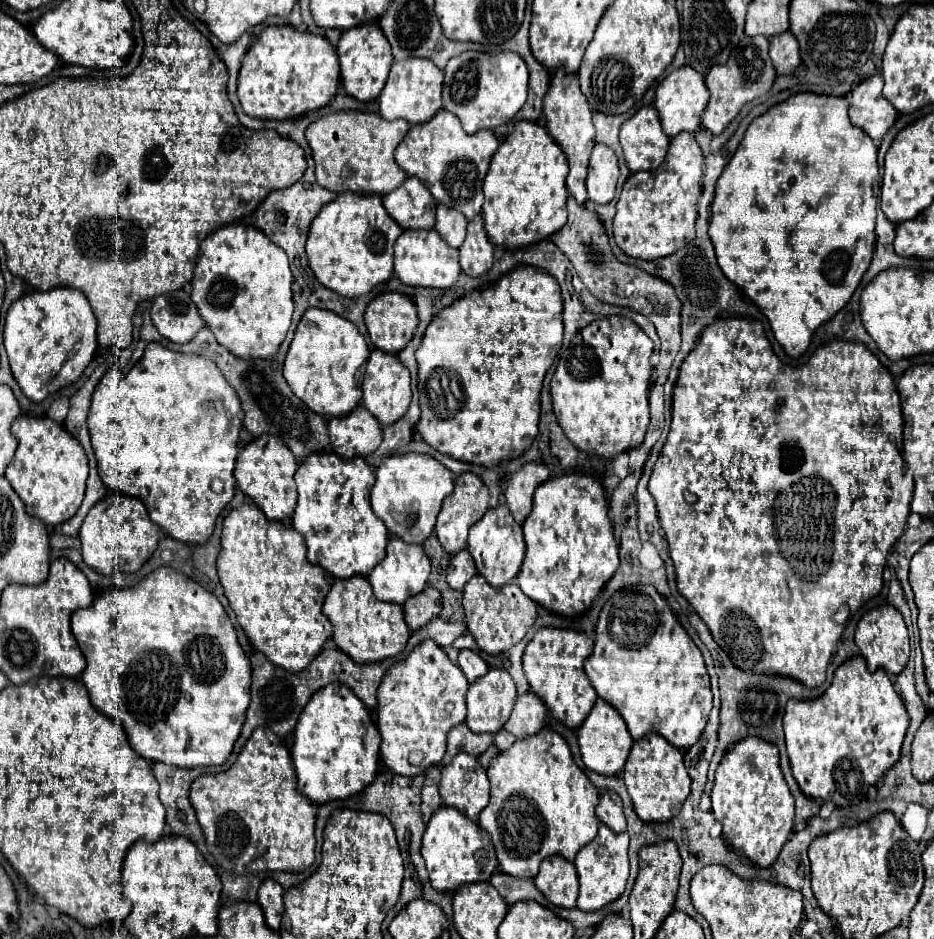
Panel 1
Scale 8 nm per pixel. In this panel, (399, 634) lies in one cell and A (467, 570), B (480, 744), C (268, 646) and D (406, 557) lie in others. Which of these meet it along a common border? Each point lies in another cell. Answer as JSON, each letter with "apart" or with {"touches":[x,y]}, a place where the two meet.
{"A":"apart","B":"apart","C":{"touches":[324,613]},"D":{"touches":[379,598]}}

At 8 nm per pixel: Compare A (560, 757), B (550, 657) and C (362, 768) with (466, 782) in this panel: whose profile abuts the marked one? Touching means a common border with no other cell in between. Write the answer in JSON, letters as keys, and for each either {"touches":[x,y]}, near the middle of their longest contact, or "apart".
{"A":{"touches":[489,795]},"B":"apart","C":"apart"}

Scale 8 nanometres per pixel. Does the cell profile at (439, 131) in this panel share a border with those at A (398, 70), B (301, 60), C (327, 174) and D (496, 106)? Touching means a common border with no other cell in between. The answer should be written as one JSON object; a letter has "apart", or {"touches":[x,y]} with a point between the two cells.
{"A":{"touches":[427,120]},"B":"apart","C":{"touches":[394,151]},"D":{"touches":[461,124]}}

